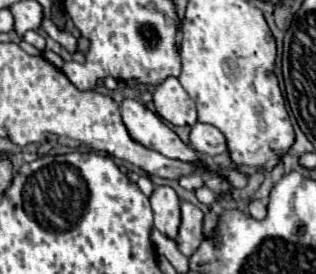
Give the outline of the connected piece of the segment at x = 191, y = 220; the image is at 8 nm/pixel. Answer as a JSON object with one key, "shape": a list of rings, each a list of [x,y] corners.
{"shape":[[[181,202],[181,228],[179,236],[175,238],[181,254],[193,254],[195,248],[201,244],[203,240],[201,226],[203,226],[203,212],[191,202]]]}

